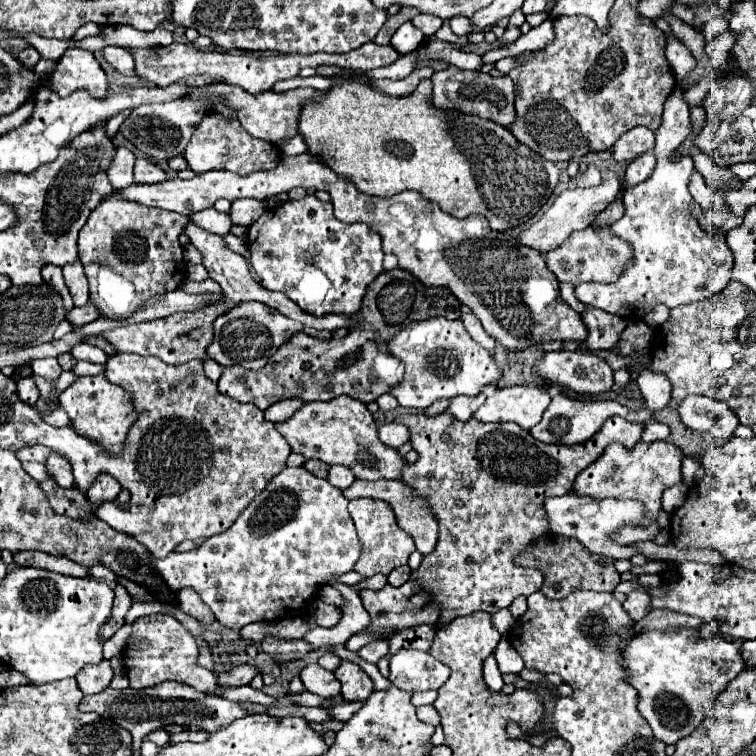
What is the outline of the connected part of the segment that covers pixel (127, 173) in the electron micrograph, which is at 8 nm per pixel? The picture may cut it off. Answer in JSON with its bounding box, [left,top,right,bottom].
[108,148,136,190]

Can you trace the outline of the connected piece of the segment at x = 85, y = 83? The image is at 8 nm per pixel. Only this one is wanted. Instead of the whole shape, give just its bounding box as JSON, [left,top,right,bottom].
[42,48,108,98]

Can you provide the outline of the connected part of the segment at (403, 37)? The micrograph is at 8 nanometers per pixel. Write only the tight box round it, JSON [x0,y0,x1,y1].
[392,22,424,54]

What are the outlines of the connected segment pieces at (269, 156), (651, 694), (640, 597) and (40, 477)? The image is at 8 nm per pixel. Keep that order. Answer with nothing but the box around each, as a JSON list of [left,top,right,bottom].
[[168,114,280,174],[622,630,744,744],[622,588,650,622],[22,462,50,482]]

